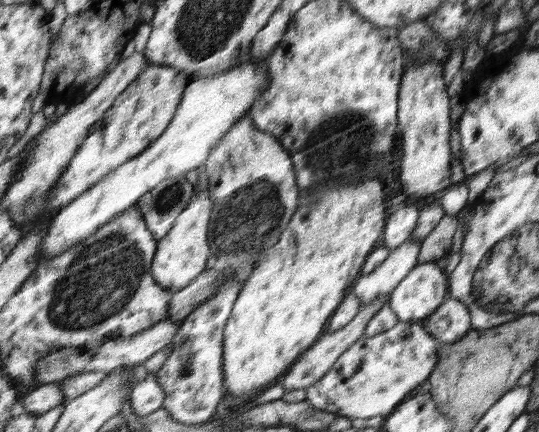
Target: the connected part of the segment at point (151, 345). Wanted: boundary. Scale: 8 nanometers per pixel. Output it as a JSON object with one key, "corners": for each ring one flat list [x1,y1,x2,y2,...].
{"corners":[[165,319,160,321,160,324,152,325,152,328,144,329,144,332,138,333,135,336,113,340,107,344,103,344,100,346,100,349,91,351,95,352,92,353,92,357,90,357,90,355,78,355,78,357,70,359,70,361,68,361,70,371,76,371,76,373,79,374,92,371,110,373,116,367,131,367,135,364,142,364,151,355,167,347,168,344,174,340,174,336,176,336,176,332,178,332,178,328,180,328,180,323,181,321,176,322]]}

